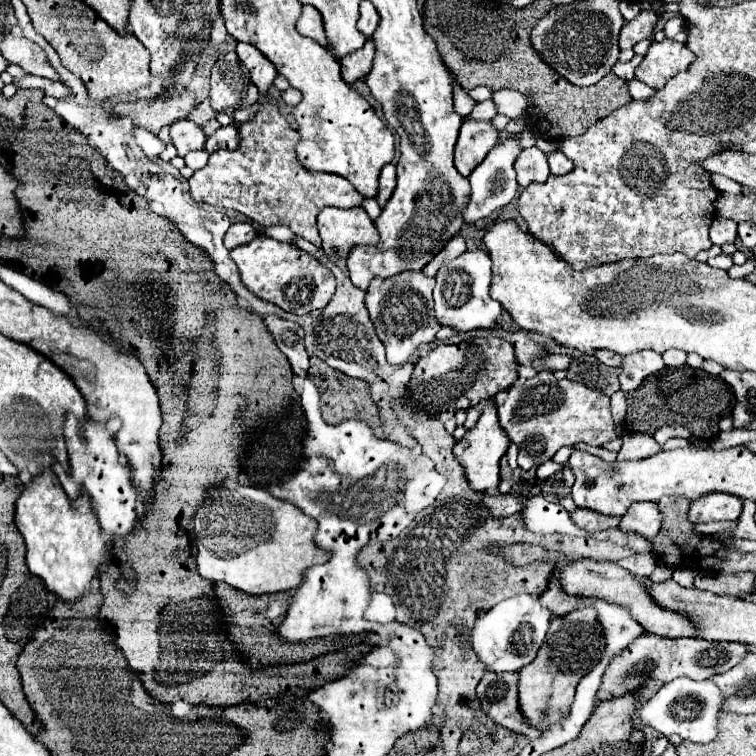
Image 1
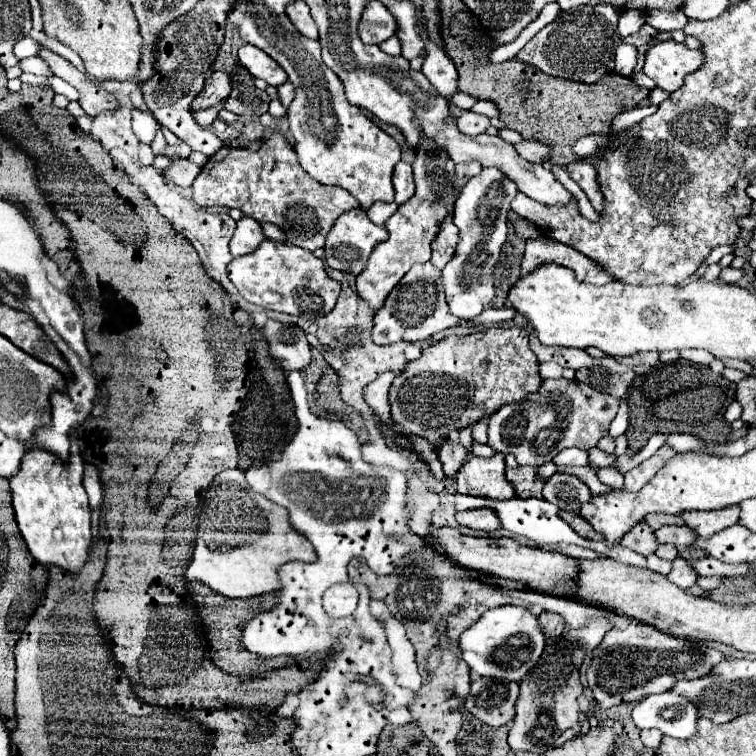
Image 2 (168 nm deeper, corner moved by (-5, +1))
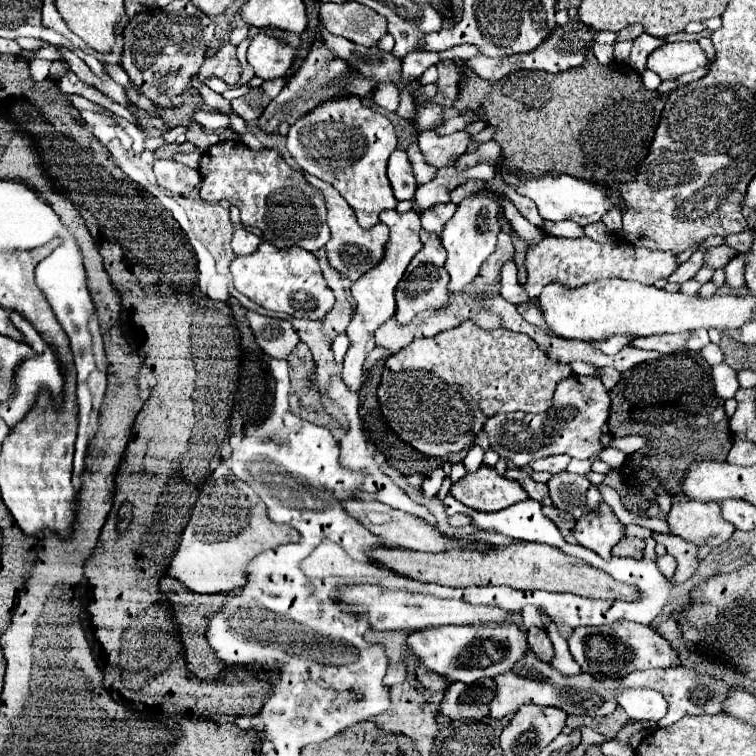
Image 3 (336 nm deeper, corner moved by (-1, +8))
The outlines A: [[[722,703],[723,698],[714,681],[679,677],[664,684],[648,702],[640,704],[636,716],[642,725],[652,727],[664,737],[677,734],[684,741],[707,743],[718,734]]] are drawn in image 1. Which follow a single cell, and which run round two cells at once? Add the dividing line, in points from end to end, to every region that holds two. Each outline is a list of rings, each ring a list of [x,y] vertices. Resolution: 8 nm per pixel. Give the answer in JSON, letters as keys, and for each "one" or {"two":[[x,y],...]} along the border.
{"A":"one"}

